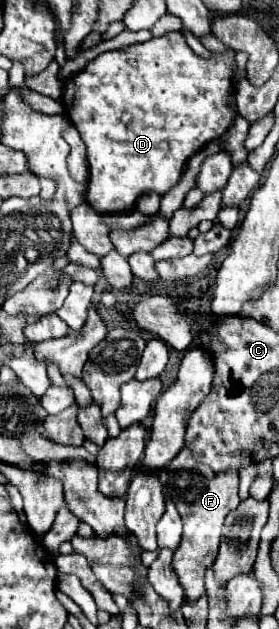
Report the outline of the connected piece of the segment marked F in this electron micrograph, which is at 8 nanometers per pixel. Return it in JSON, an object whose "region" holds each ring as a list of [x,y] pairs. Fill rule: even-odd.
{"region":[[[182,448],[180,454],[166,466],[168,472],[168,496],[174,500],[182,522],[186,522],[184,538],[174,552],[172,566],[180,578],[182,588],[186,588],[186,600],[194,602],[204,592],[204,574],[212,566],[218,546],[220,546],[220,532],[224,526],[224,518],[240,504],[238,498],[238,472],[224,470],[222,474],[214,474],[208,466],[198,464],[192,458],[192,452]]]}

